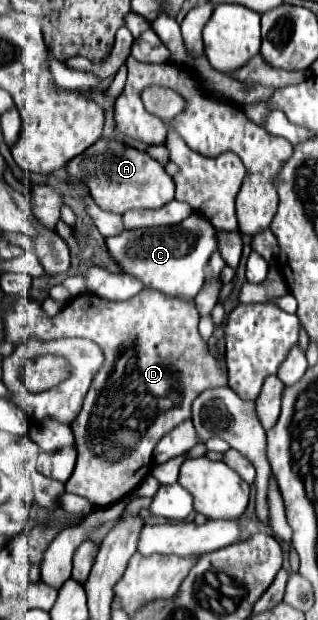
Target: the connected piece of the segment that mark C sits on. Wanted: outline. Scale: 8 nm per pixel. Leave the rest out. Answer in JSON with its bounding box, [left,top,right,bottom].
[105,213,217,299]

